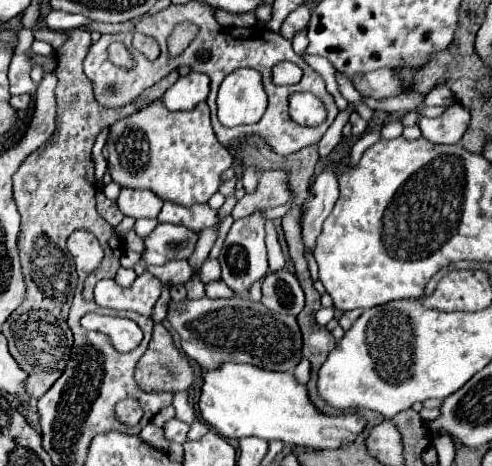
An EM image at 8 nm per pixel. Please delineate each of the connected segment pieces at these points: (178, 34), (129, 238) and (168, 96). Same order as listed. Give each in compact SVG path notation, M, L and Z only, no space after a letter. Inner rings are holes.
M178 24L176 28L174 28L174 34L170 36L170 54L180 54L186 46L188 46L188 42L192 40L192 38L188 38L188 26L190 24Z
M134 229L130 230L124 239L124 245L126 250L138 252L141 255L144 253L145 244L144 239L139 237Z
M190 72L178 82L168 88L168 92L162 96L162 102L168 110L192 110L198 102L204 102L208 98L210 80L202 72Z

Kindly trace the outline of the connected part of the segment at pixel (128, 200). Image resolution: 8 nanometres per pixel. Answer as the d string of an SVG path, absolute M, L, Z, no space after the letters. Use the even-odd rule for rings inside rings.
M122 188L116 202L124 216L130 216L136 220L138 218L156 218L164 204L150 190L130 190L130 188Z

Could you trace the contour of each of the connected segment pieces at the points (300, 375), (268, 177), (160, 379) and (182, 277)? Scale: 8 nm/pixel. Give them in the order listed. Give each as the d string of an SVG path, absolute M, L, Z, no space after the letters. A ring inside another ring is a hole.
M302 358L300 364L294 368L294 376L300 384L306 384L310 380L310 362L306 358Z
M274 168L264 172L258 180L254 192L244 194L232 210L232 218L244 218L254 210L264 210L284 205L292 200L292 188L288 182L288 172Z
M154 324L152 340L144 356L136 364L134 380L142 392L170 392L188 390L192 384L192 368L172 344L170 332L162 324ZM166 366L178 374L178 378L166 378Z
M174 260L162 266L145 265L146 270L160 278L164 284L185 284L190 280L193 269L187 260Z

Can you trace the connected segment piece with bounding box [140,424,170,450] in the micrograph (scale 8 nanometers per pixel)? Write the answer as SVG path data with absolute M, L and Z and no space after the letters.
M148 424L148 426L142 430L140 438L142 438L146 444L150 444L150 446L154 446L154 448L158 448L158 450L166 450L168 444L170 444L170 442L166 442L166 438L162 438L162 428L156 428L154 424Z

